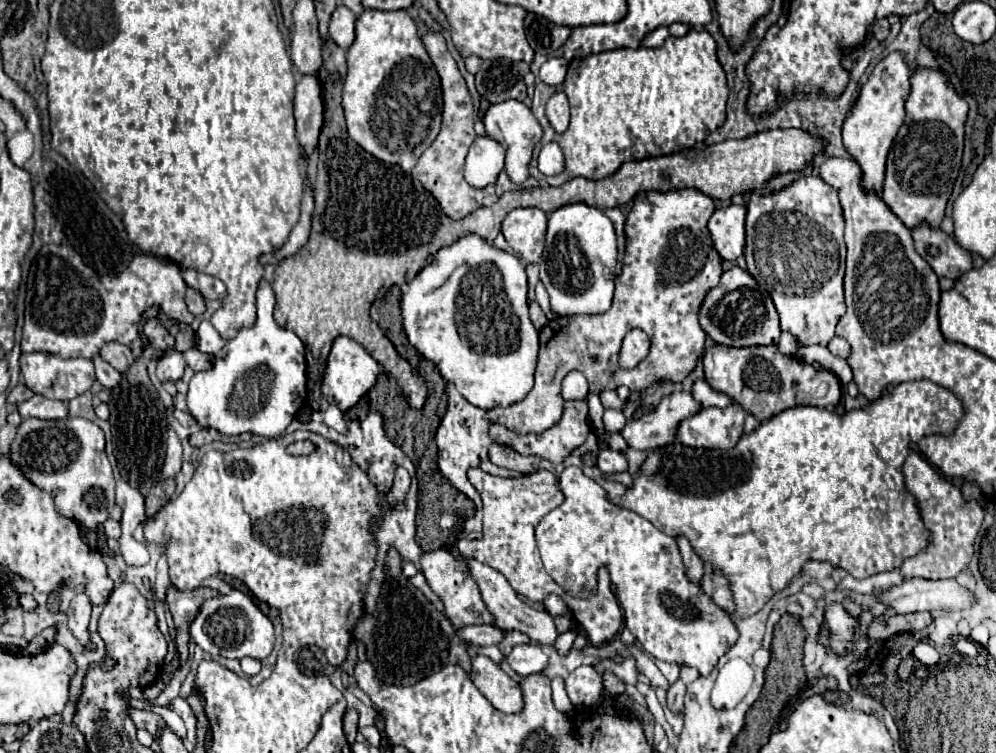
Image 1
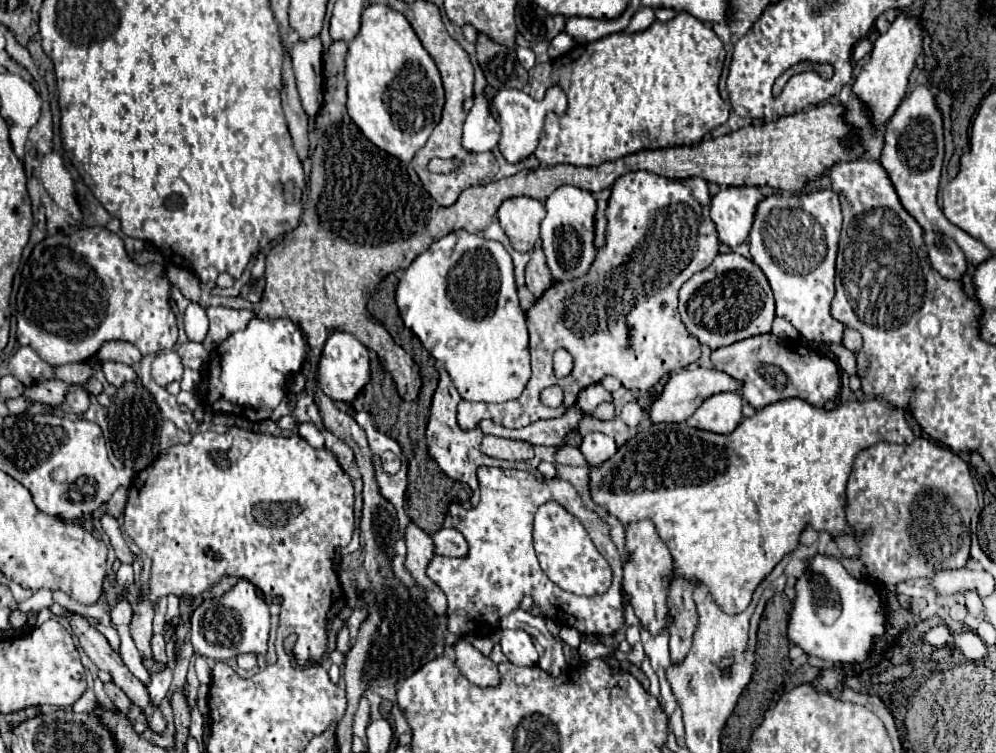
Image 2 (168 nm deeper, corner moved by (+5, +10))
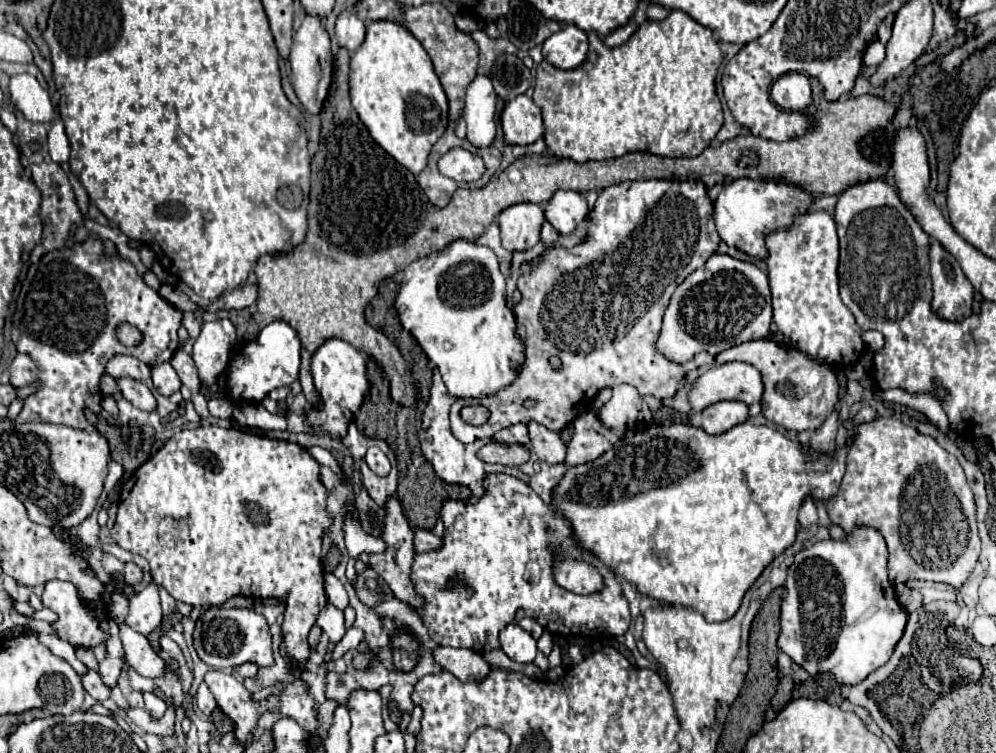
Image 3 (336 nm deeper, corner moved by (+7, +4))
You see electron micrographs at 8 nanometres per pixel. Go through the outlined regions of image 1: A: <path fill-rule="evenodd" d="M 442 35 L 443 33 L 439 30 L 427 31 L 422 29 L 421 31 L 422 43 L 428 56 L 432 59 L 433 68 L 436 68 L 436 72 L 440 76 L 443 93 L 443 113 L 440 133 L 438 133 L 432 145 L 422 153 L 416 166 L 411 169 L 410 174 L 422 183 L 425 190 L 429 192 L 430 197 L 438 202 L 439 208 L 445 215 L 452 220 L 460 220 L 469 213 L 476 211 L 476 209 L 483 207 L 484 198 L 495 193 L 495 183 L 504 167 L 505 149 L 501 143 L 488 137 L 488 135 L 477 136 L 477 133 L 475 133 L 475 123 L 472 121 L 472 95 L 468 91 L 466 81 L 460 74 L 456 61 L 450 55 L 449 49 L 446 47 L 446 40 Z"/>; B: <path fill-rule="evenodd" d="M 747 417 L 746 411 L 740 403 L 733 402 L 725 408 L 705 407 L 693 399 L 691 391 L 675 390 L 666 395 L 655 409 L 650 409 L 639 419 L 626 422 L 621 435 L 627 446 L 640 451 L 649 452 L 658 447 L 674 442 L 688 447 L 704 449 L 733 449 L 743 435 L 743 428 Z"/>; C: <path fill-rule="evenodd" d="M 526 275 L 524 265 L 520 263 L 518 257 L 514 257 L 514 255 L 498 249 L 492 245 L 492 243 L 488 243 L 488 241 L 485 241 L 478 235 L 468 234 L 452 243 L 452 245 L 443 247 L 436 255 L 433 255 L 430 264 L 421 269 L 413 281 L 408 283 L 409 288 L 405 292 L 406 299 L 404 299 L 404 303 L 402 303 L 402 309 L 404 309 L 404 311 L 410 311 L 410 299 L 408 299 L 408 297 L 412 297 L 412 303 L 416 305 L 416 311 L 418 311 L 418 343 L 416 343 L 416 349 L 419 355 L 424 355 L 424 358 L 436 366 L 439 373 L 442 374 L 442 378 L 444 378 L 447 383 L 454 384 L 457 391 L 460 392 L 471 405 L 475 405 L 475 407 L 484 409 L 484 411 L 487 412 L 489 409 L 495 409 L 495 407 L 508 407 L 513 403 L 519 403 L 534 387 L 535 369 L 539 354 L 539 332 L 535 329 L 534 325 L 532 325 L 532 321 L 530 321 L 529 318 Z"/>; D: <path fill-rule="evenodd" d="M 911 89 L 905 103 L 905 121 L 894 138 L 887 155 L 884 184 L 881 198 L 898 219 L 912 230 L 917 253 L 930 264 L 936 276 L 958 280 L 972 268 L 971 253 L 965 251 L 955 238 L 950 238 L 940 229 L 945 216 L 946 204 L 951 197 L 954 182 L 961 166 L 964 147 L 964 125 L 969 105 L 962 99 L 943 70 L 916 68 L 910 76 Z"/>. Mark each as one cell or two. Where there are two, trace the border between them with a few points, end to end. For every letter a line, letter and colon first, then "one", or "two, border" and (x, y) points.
A: two, border (476, 135), (465, 155), (463, 176), (477, 188), (494, 184)
B: two, border (703, 408), (688, 416), (677, 427), (675, 439)
C: one
D: two, border (911, 229), (922, 222), (926, 222), (934, 229), (939, 230)

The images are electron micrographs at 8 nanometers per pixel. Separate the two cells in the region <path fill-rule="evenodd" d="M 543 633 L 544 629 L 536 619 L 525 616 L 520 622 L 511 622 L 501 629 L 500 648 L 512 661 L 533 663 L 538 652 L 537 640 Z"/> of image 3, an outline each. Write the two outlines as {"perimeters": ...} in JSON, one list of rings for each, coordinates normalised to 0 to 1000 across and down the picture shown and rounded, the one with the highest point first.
{"perimeters":[[[[529,818],[526,819],[526,822],[523,822],[522,826],[520,826],[520,830],[524,833],[524,835],[527,835],[527,838],[533,841],[533,845],[536,846],[538,850],[543,846],[543,842],[546,841],[546,835],[541,829],[541,826],[538,822],[531,821]]],[[[517,825],[503,835],[501,854],[509,873],[519,880],[535,880],[540,866],[539,850]]]]}

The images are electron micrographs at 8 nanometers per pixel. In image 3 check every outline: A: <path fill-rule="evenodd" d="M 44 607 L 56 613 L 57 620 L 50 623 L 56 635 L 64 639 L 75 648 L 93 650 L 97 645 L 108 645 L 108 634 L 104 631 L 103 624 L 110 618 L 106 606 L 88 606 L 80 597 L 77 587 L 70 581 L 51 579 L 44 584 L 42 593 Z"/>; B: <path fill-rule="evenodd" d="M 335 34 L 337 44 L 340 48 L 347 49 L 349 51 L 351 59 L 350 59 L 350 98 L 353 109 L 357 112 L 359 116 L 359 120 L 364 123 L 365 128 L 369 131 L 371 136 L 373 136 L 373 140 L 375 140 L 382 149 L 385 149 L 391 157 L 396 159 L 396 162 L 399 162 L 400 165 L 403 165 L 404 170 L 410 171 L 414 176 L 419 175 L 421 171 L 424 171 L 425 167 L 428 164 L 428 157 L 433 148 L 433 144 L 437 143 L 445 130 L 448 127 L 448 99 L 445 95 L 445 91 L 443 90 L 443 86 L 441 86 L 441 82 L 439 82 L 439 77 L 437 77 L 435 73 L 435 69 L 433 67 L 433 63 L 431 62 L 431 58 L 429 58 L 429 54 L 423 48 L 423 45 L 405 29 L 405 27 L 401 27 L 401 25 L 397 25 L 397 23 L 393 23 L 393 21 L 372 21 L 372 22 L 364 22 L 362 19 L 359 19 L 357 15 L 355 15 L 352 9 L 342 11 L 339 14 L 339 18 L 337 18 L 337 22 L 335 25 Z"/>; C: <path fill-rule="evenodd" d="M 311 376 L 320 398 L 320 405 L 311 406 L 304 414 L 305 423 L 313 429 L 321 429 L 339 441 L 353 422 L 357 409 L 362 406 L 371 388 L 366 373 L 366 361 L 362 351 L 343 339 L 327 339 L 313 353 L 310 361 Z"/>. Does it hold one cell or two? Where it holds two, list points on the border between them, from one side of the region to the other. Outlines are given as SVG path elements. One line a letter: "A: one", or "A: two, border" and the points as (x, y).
A: one
B: two, border (367, 23), (364, 39), (350, 54)
C: one

